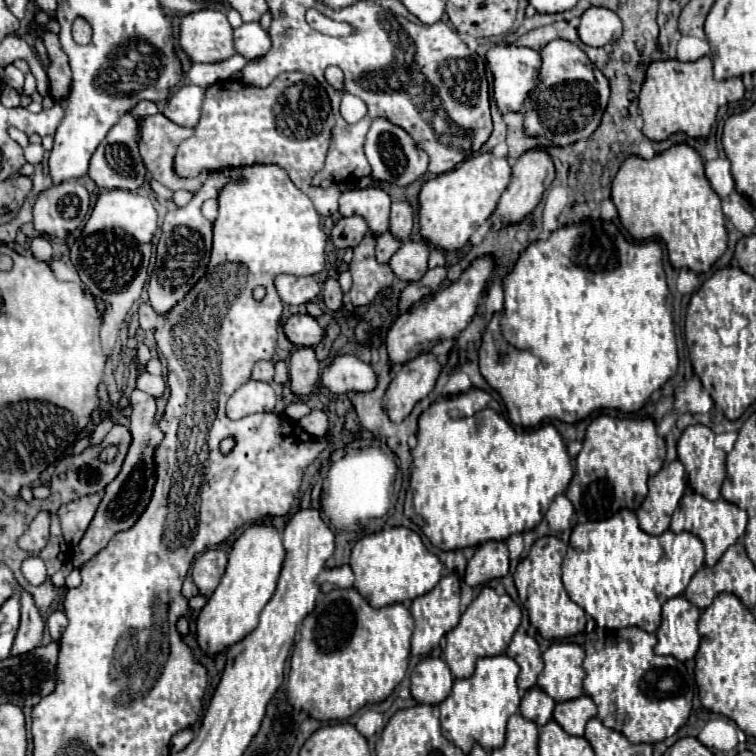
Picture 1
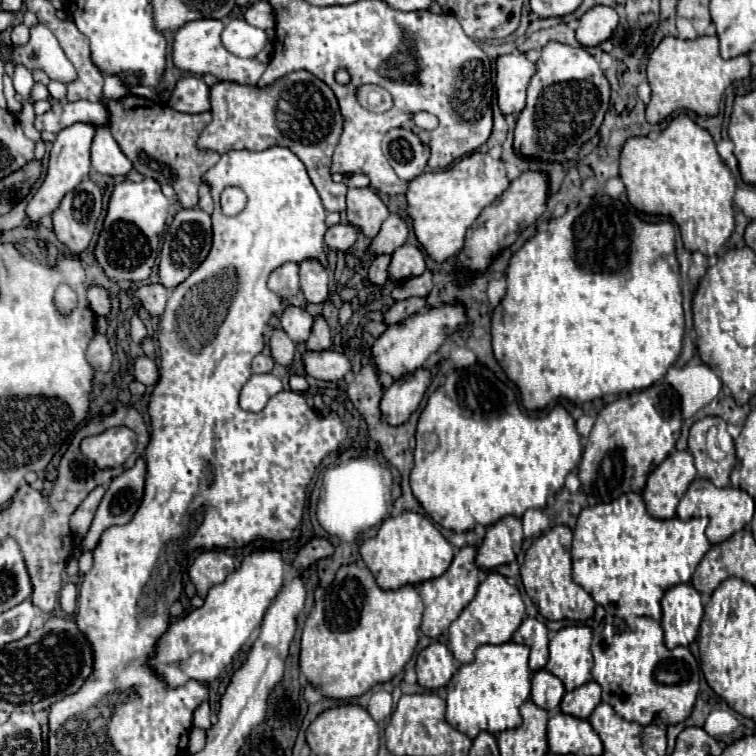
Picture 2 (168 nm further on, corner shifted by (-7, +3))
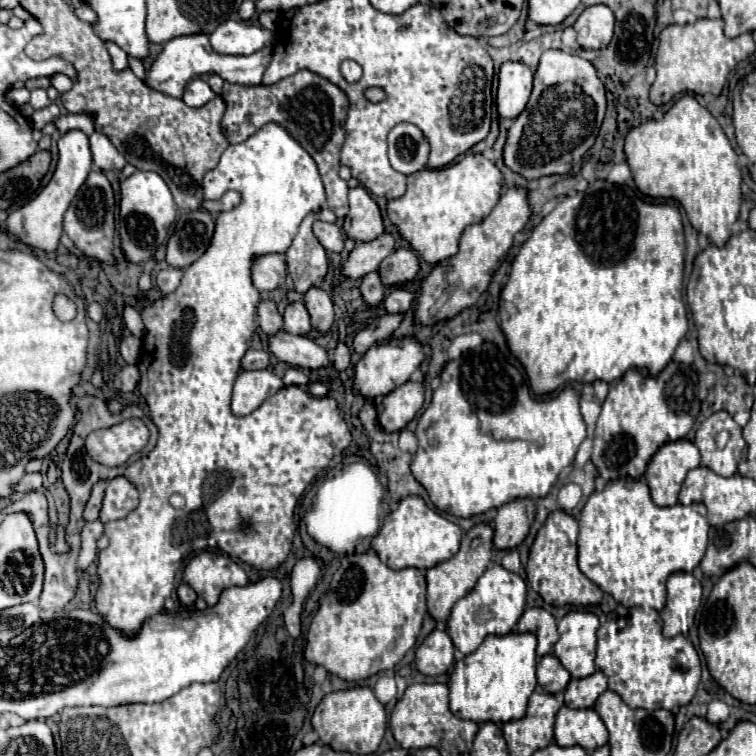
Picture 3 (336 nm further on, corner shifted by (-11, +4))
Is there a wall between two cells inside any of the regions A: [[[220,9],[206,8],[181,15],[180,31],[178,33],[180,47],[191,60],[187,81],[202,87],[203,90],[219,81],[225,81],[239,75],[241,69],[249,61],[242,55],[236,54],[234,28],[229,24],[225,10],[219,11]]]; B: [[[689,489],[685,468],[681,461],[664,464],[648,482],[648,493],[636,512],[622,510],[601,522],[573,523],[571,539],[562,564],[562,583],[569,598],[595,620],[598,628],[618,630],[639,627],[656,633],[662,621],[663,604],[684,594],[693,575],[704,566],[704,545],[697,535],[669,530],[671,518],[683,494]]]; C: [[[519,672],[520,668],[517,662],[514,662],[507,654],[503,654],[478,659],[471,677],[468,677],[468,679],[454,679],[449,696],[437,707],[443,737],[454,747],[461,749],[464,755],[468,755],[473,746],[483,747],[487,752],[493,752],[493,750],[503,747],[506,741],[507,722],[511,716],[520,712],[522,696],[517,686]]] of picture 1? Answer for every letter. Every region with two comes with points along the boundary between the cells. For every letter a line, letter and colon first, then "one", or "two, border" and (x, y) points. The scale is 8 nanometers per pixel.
A: two, border (235, 54), (215, 62), (191, 61)
B: two, border (636, 512), (635, 516), (638, 525), (649, 534), (656, 536), (668, 530)
C: one

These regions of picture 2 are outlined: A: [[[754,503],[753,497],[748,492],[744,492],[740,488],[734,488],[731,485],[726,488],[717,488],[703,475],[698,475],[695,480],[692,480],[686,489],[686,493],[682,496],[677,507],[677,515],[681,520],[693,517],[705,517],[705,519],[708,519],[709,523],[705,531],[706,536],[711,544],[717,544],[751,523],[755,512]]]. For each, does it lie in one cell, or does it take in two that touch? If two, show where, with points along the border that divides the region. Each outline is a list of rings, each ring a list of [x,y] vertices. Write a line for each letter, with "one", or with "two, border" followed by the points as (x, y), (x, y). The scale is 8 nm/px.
A: one

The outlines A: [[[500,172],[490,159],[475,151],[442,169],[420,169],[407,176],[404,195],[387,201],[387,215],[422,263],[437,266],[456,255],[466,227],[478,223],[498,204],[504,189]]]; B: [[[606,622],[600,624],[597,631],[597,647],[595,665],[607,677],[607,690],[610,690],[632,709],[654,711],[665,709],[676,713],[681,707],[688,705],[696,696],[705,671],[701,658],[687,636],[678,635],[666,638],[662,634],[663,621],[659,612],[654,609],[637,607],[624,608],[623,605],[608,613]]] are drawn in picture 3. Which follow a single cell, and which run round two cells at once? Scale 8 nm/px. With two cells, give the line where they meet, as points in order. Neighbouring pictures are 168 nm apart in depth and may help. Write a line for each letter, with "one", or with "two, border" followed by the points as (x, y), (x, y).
A: one
B: one

